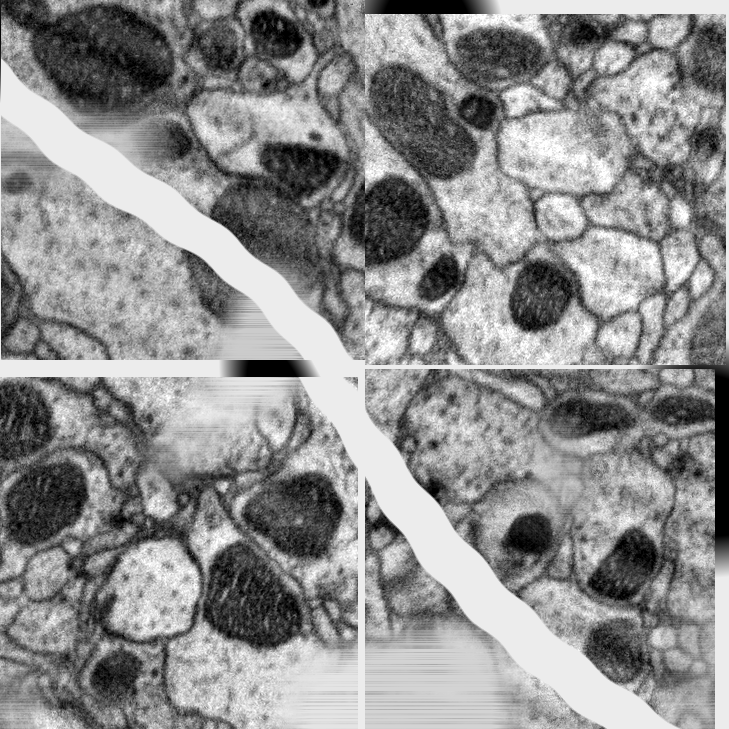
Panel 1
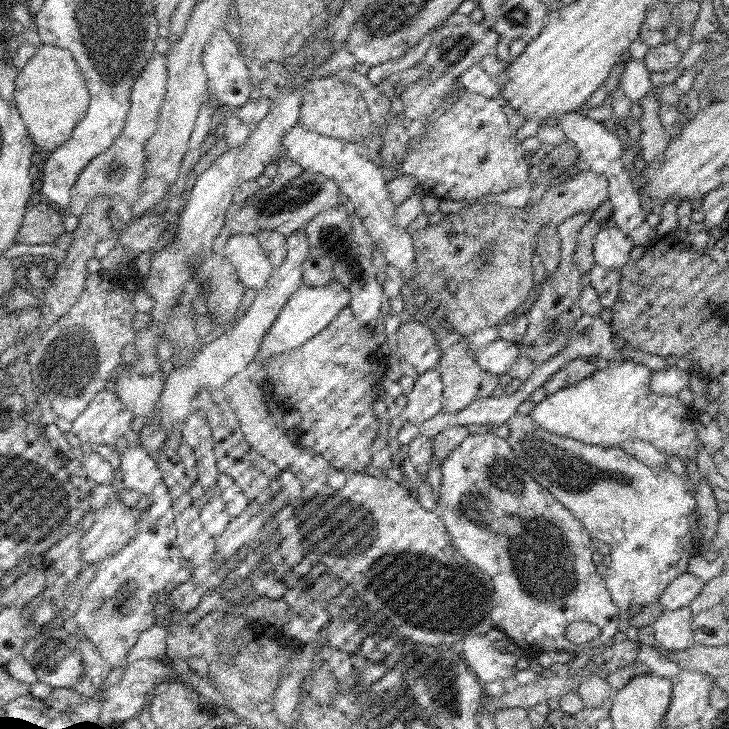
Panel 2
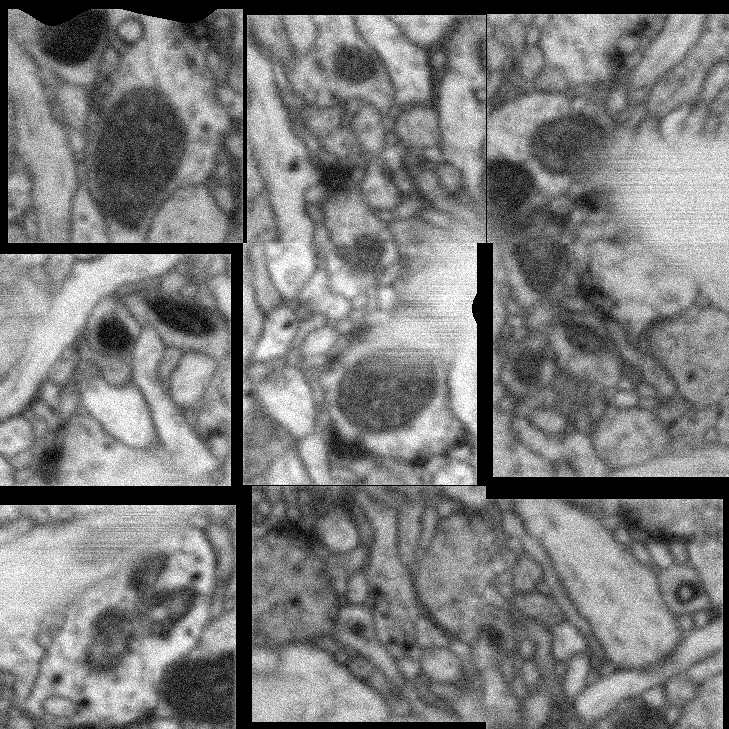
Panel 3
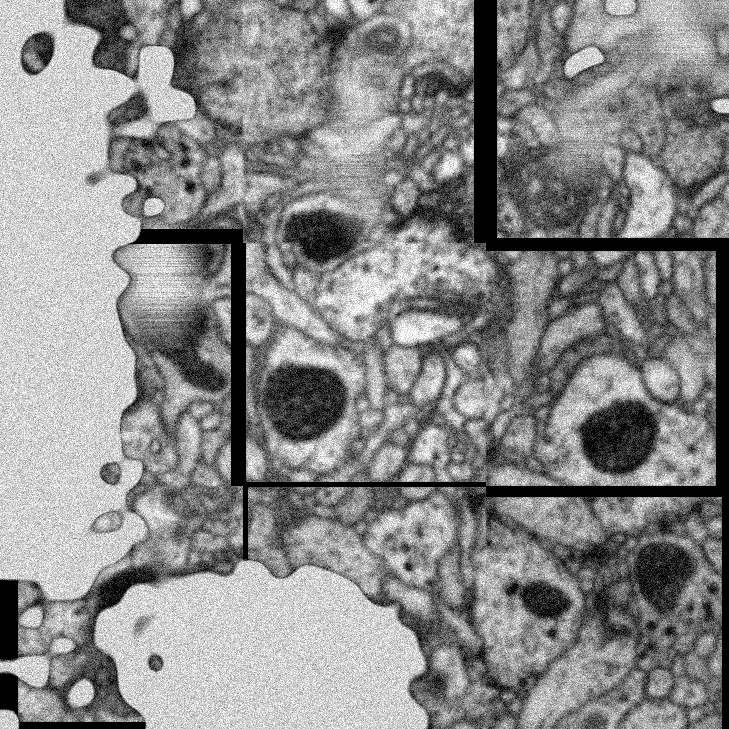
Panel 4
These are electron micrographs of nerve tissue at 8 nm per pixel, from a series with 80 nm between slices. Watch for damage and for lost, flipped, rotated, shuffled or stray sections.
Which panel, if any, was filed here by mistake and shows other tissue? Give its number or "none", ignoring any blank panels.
1

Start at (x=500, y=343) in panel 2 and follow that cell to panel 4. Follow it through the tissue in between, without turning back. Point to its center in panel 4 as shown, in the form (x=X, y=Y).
(x=471, y=399)

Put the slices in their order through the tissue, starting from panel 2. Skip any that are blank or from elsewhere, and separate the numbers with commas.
2, 3, 4

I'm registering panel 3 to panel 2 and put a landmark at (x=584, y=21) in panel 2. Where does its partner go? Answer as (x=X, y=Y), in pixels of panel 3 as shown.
(x=625, y=581)

